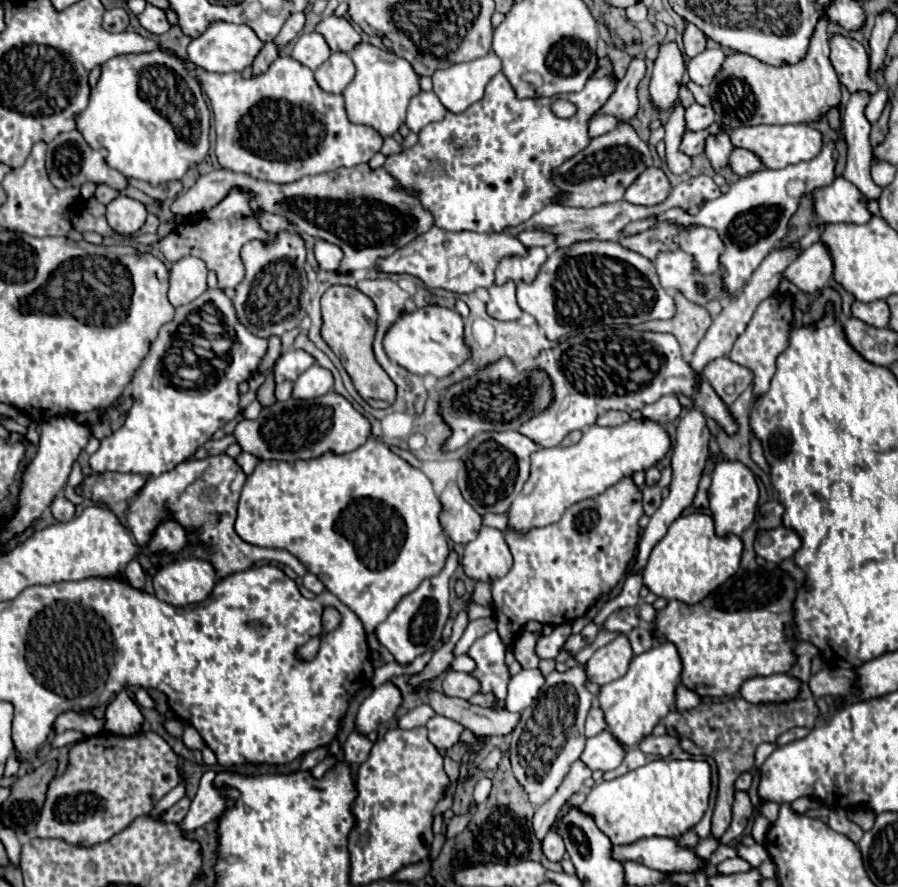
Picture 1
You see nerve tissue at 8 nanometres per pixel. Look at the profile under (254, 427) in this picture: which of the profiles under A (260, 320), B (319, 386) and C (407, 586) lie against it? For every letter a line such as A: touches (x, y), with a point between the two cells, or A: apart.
A: apart
B: touches (310, 399)
C: touches (318, 455)

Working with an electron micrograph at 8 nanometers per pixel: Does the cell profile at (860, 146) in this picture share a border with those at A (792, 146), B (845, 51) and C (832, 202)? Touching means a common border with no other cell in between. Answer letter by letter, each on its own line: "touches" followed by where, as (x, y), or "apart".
A: apart
B: touches (860, 91)
C: touches (853, 183)

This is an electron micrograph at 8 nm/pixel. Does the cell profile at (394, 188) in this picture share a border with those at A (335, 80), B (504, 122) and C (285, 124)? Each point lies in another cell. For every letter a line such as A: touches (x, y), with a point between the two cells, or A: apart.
A: apart
B: touches (411, 189)
C: touches (296, 179)

